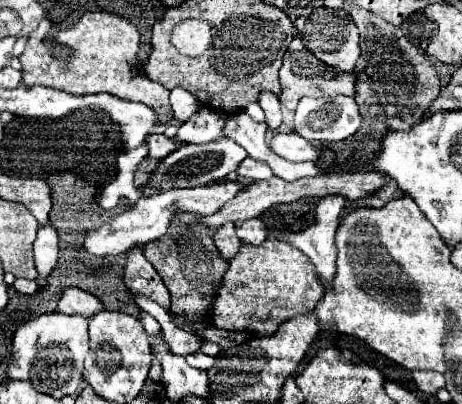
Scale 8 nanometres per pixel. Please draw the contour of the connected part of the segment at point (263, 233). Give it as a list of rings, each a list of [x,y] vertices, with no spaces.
[[[260,218],[240,220],[240,222],[236,222],[234,226],[236,226],[238,238],[240,238],[244,244],[260,246],[260,244],[266,240],[266,236],[268,236],[268,230],[266,230],[266,226],[262,224]]]

